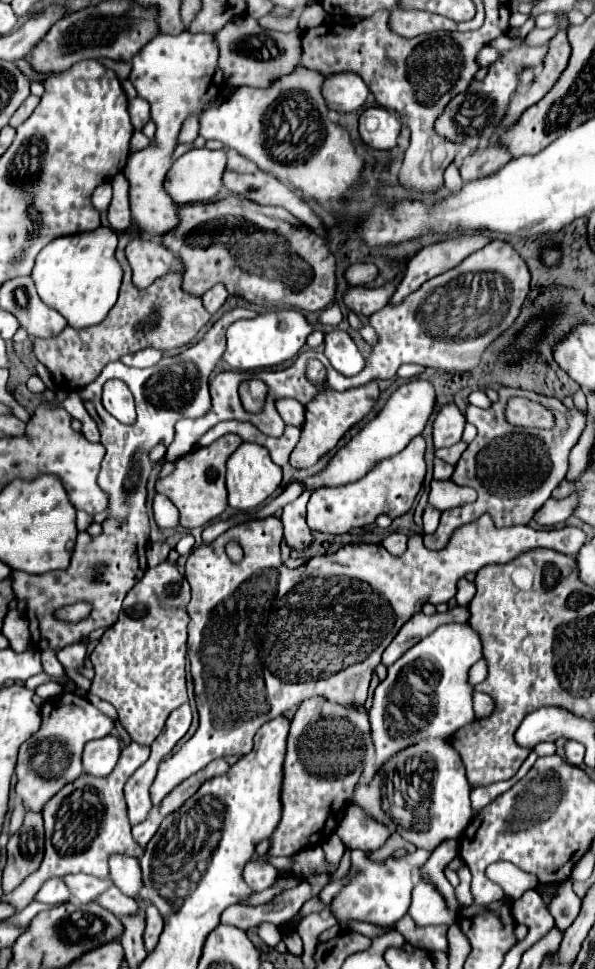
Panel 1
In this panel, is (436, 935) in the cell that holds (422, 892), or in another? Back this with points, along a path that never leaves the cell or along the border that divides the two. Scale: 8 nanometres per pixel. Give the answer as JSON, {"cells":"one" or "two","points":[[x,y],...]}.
{"cells":"two","points":[[408,913],[412,917],[412,920],[414,921],[414,924],[417,927],[426,927],[429,925],[440,924],[449,925]]}

